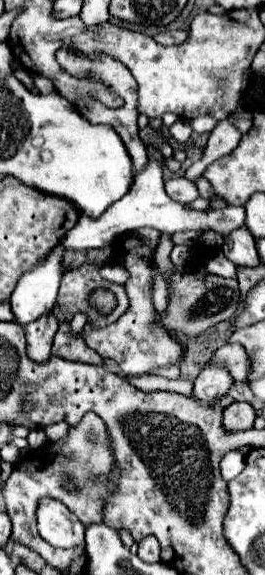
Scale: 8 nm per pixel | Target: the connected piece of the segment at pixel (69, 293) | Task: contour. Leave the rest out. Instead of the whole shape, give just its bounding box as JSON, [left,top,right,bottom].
[59,264,129,326]

